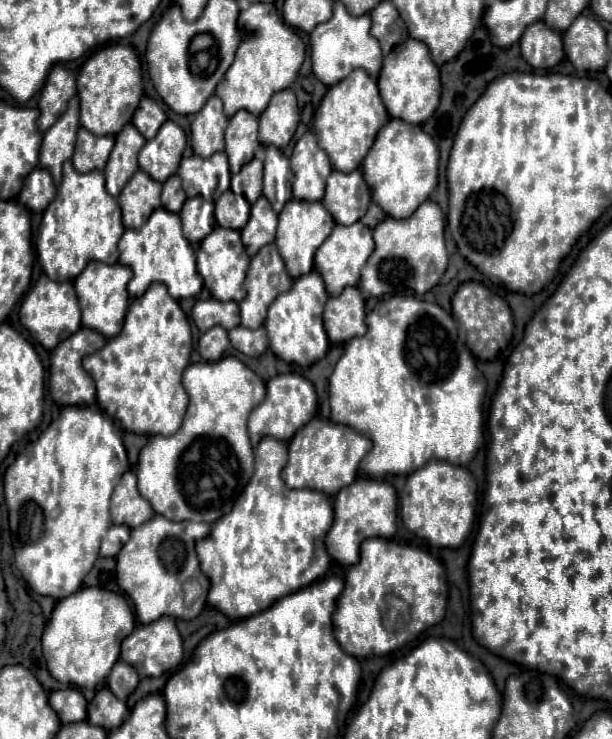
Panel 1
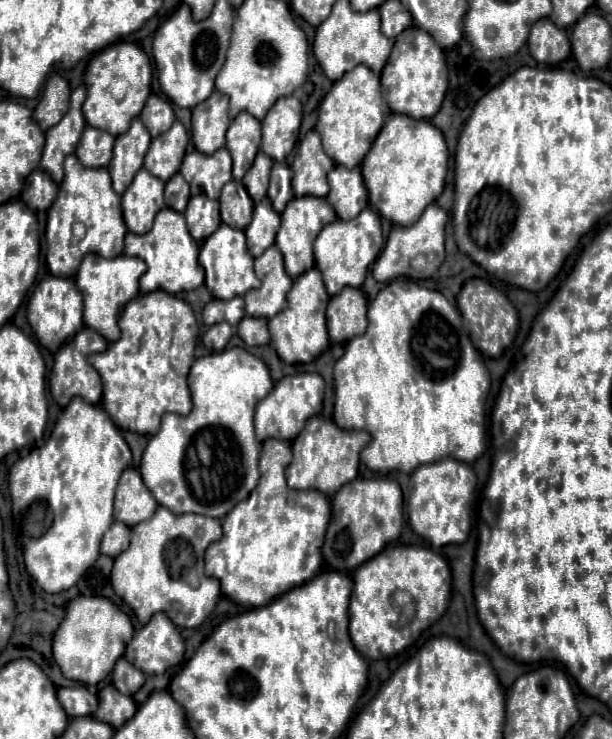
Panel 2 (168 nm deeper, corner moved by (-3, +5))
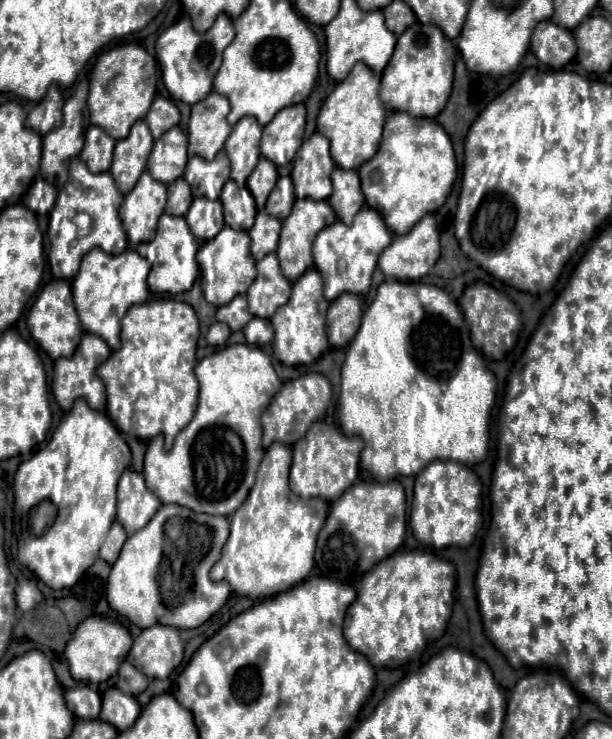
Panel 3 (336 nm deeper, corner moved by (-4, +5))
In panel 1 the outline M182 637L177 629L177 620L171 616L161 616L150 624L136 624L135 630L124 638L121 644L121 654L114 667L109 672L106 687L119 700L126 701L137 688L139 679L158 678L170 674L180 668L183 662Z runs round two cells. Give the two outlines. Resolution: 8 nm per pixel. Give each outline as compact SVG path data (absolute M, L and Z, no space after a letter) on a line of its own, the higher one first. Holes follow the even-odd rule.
M161 616L159 620L153 620L150 624L136 624L135 630L125 637L121 644L119 659L135 668L139 679L158 678L180 668L183 662L182 641L177 629L177 620L171 616Z
M118 659L109 672L105 685L119 700L126 701L134 693L138 683L139 677L135 668Z

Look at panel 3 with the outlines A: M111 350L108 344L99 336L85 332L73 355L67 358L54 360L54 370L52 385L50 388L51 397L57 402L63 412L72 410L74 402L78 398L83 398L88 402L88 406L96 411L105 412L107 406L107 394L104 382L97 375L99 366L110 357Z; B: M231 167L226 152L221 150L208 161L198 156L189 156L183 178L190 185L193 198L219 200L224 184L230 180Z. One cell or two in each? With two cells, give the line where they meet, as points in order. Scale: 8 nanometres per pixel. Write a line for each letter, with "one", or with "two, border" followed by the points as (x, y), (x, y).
A: one
B: one

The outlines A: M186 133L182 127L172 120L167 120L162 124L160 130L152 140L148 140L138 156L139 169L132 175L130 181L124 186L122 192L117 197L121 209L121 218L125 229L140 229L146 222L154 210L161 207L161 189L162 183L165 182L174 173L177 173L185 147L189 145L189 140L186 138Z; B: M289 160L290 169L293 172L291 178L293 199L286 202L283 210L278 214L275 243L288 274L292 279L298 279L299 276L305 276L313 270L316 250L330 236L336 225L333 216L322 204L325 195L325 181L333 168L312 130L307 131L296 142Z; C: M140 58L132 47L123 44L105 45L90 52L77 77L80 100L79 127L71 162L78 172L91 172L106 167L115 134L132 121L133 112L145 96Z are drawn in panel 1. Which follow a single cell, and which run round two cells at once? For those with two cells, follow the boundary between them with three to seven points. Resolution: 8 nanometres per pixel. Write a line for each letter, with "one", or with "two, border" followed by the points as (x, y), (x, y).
A: two, border (138, 169), (143, 170), (161, 183)
B: two, border (293, 199), (307, 199), (321, 201)
C: two, border (81, 127), (85, 127), (97, 135), (110, 134), (114, 136)

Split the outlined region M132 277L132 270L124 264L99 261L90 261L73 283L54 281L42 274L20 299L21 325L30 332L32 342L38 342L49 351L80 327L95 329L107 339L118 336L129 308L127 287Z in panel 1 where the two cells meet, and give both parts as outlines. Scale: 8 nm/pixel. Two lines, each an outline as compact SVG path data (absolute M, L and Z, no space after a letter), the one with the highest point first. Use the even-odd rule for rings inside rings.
M90 261L73 282L81 310L81 327L95 329L107 339L118 336L129 308L130 297L127 287L132 277L132 270L130 267L124 267L124 264Z
M40 275L20 299L20 322L30 332L32 342L38 342L46 350L53 351L56 345L76 333L81 327L81 310L73 283L54 281L48 275Z

